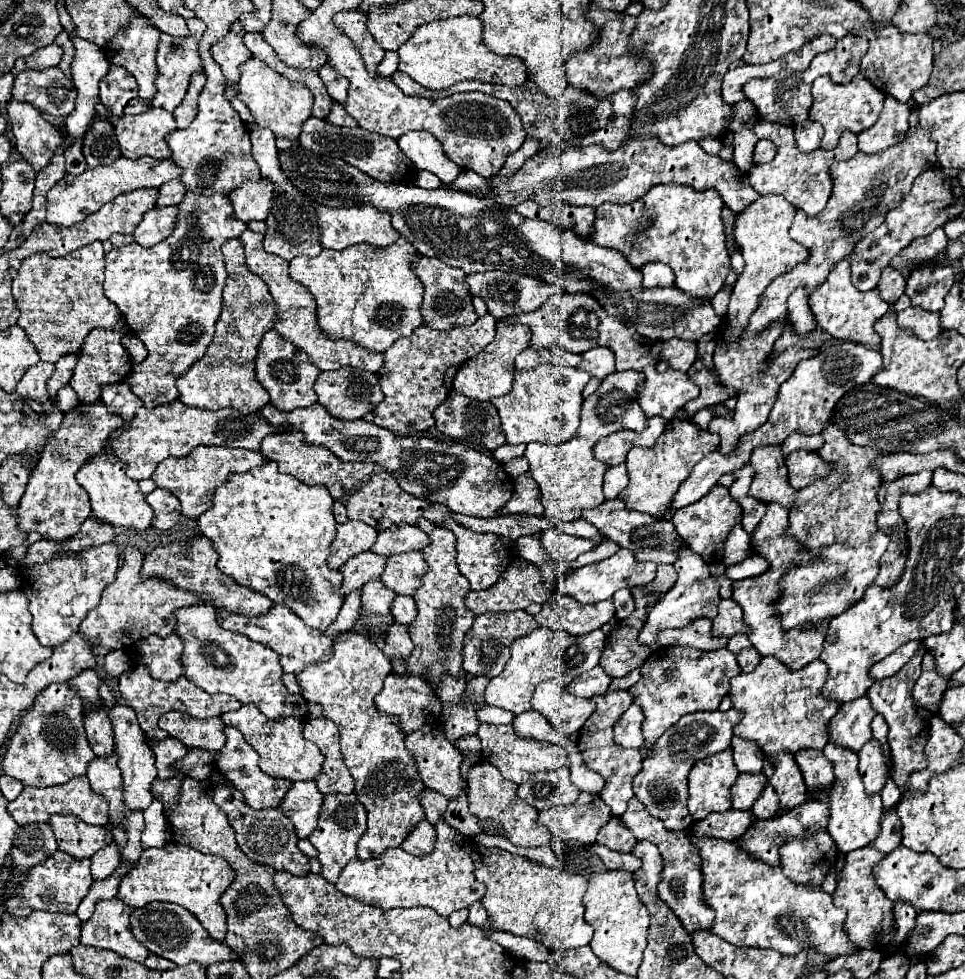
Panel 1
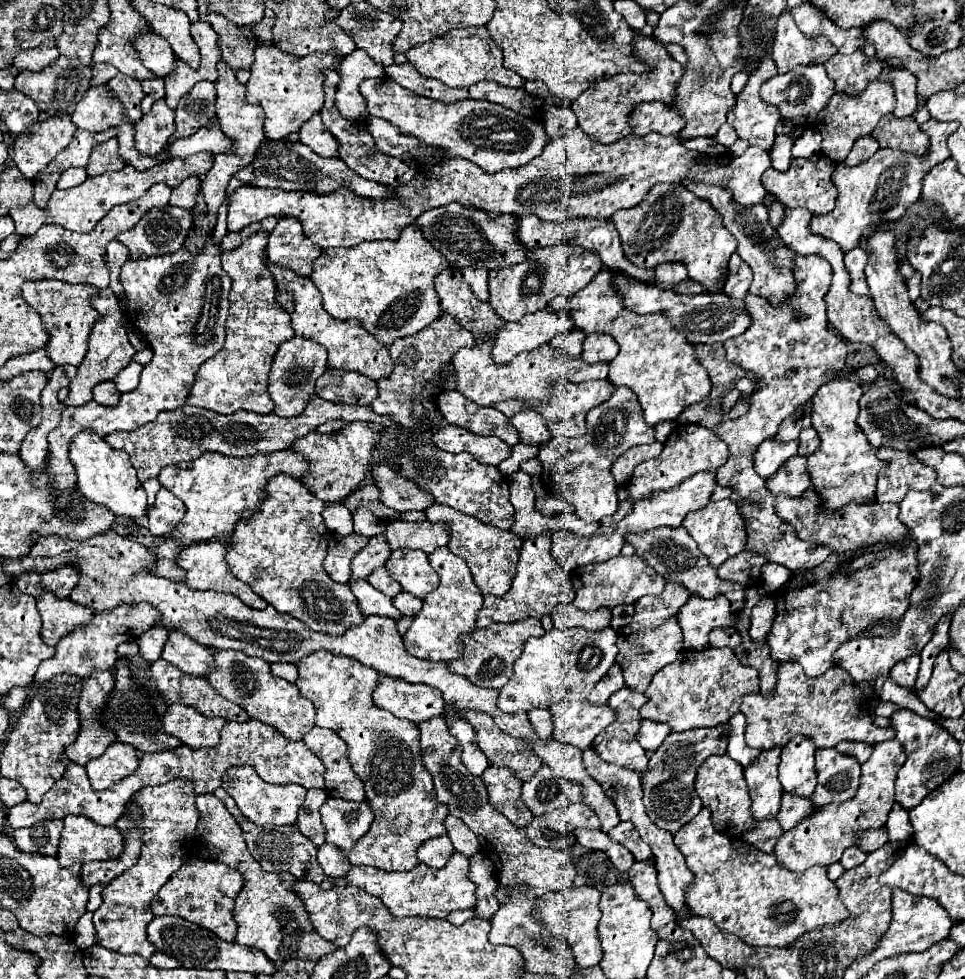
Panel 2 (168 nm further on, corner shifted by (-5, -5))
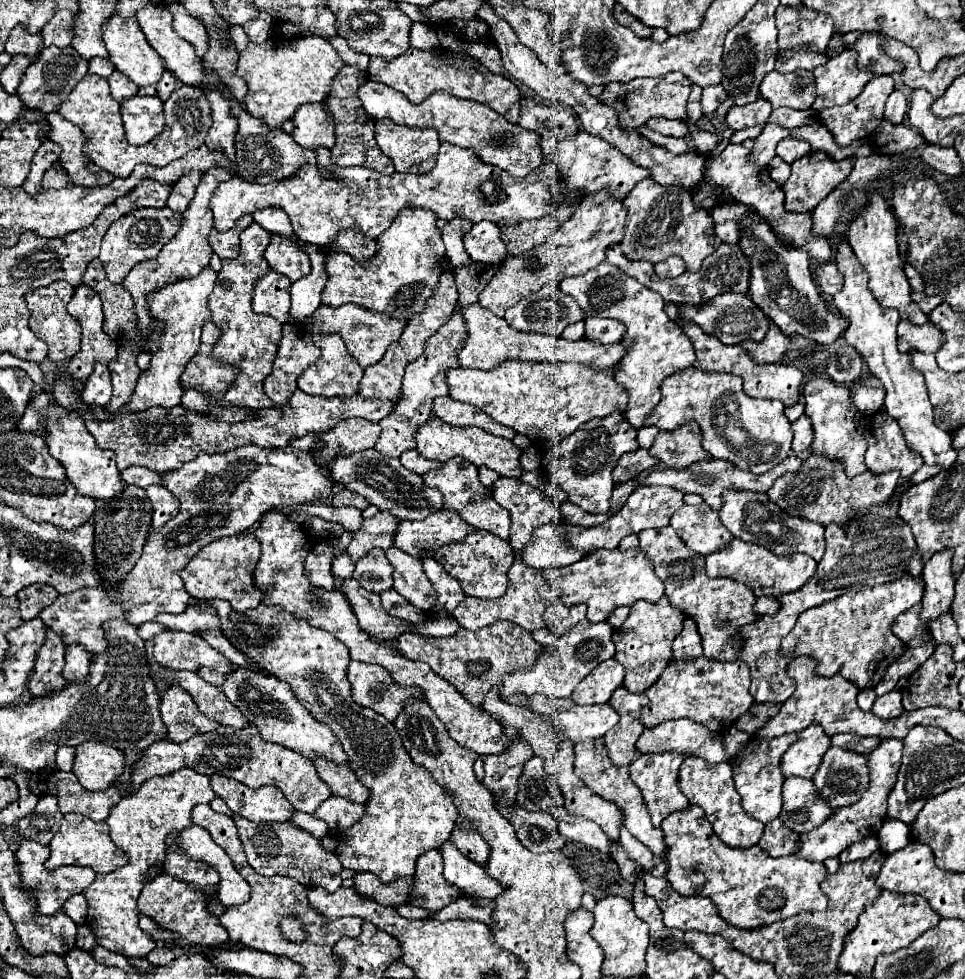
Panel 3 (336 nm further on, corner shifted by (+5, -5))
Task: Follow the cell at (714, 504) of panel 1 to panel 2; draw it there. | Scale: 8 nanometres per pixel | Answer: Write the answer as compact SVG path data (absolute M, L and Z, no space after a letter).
M730 499L722 501L710 501L706 507L692 511L686 515L682 527L694 537L702 553L710 559L712 567L720 567L728 557L738 555L746 547L746 531L744 531L744 519L738 515L738 507Z

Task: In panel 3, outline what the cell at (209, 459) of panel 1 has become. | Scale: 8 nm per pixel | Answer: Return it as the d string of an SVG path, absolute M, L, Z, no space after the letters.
M246 445L232 449L228 453L200 453L192 463L184 463L184 467L176 471L168 471L162 475L162 485L180 501L180 511L174 519L170 519L160 531L150 533L146 539L146 545L142 549L140 559L136 565L126 573L126 577L116 585L106 589L104 585L92 587L92 589L80 589L68 595L58 595L58 599L48 605L40 617L48 625L50 631L54 631L64 645L82 645L90 655L98 655L108 647L106 631L102 627L104 621L114 617L124 617L128 623L146 623L154 621L160 613L182 613L188 605L188 591L182 585L180 571L182 567L208 543L244 533L256 525L260 515L268 511L268 507L290 507L290 505L302 505L302 503L316 503L326 499L332 493L334 481L330 479L328 471L320 471L314 463L314 457L308 451L302 451L291 446L278 449L264 449L258 445Z

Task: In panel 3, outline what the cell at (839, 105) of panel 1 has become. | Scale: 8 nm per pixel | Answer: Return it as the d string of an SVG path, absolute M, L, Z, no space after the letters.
M876 75L868 81L868 85L860 93L860 97L856 97L854 101L842 105L842 107L830 107L824 111L818 111L818 121L832 133L832 137L836 139L836 145L848 147L856 139L866 139L878 127L878 121L882 121L884 103L892 91L894 91L892 77L890 75Z

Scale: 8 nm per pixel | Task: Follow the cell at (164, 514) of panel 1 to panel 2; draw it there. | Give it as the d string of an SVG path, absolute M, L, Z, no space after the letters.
M162 487L156 493L156 503L154 507L148 511L148 529L152 535L162 537L170 531L174 531L174 527L178 525L178 521L184 517L184 503L170 493L166 487Z

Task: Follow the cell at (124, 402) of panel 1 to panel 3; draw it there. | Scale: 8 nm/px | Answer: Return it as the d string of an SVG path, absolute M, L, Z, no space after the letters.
M96 363L94 373L88 377L84 391L80 393L82 401L90 407L106 407L112 395L112 385L110 385L110 371L106 365Z

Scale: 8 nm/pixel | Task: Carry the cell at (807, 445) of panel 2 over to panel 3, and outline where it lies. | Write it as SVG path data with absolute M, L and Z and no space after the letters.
M802 415L800 419L796 419L792 423L792 431L794 431L794 439L792 439L792 451L796 453L804 453L810 449L812 441L814 441L814 431L812 431L812 423L806 415Z

